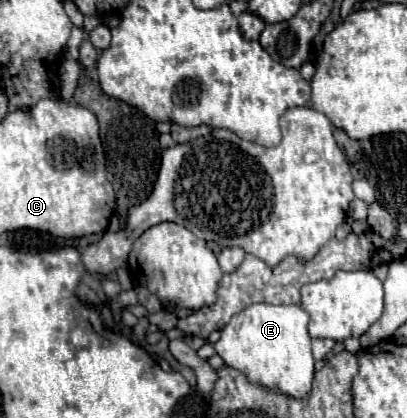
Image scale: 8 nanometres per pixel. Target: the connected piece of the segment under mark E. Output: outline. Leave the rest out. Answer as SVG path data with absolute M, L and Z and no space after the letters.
M257 303L233 315L221 331L221 339L213 345L225 365L245 373L249 381L263 387L279 387L289 397L307 397L313 383L311 337L307 333L309 315L299 305L267 305Z

